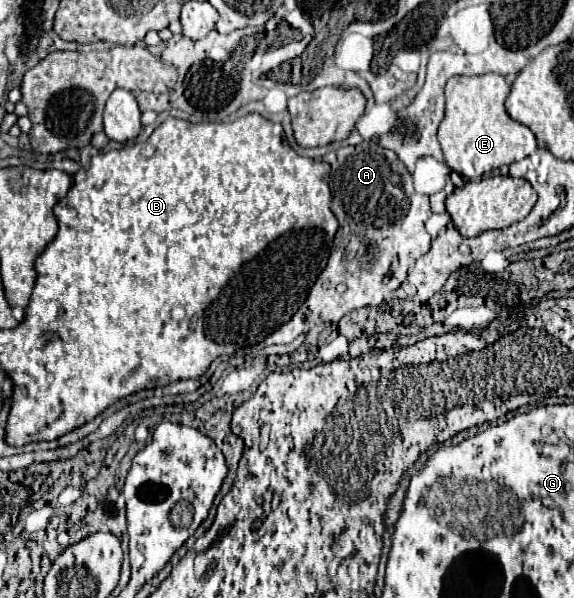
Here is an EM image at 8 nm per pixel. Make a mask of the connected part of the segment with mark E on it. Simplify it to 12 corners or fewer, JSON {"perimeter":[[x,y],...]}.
{"perimeter":[[497,73],[445,85],[445,165],[475,179],[537,149]]}

